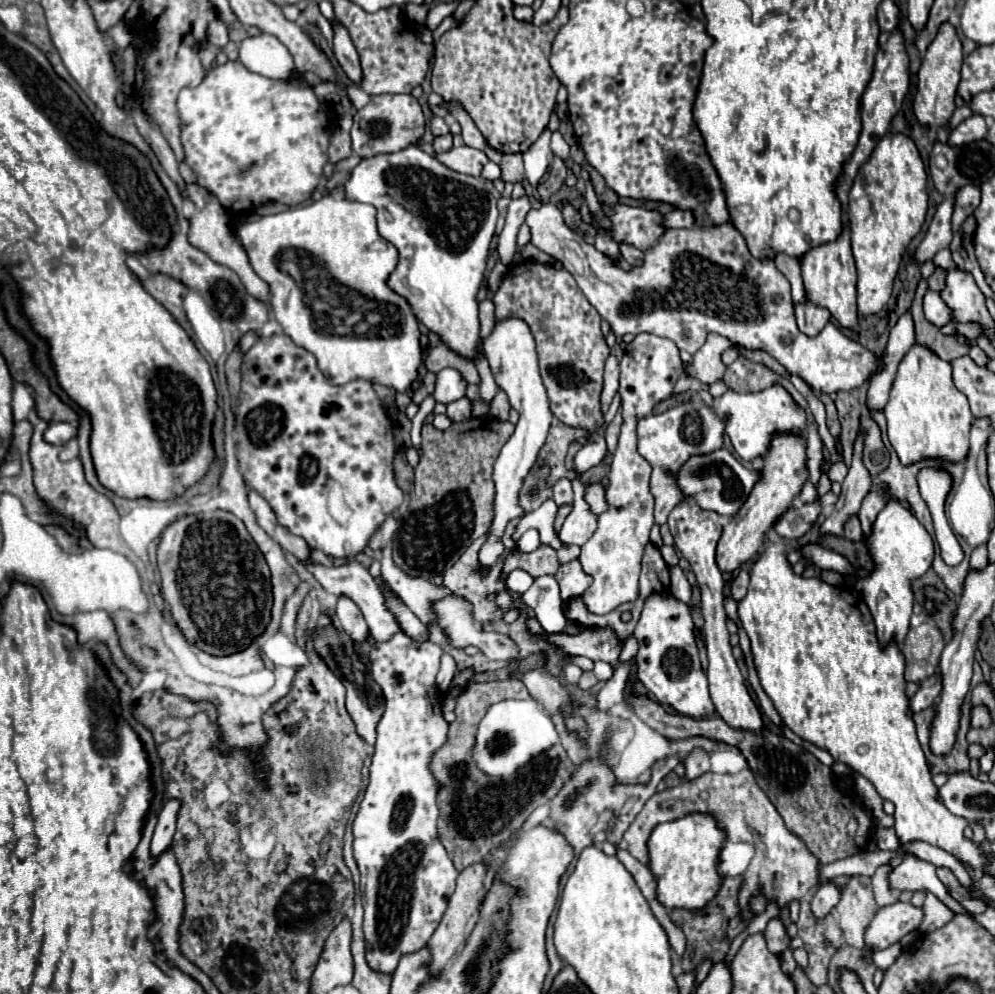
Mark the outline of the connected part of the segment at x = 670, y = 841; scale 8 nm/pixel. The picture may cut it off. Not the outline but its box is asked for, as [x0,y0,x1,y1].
[649,812,725,910]

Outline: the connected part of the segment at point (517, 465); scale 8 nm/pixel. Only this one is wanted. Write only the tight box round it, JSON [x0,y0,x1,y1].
[479,318,553,574]

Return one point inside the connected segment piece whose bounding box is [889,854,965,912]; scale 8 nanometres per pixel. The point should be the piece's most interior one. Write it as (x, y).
(912, 874)

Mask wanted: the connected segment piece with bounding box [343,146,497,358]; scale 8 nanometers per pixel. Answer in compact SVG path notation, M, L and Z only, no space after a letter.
M407 146L403 152L361 158L343 188L347 200L367 202L377 208L377 230L399 252L397 268L387 278L387 286L403 296L417 320L423 322L431 332L439 334L451 350L467 358L475 358L479 344L475 296L483 282L483 270L497 224L497 200L487 190L485 182L443 166L437 158L425 154L417 146Z

